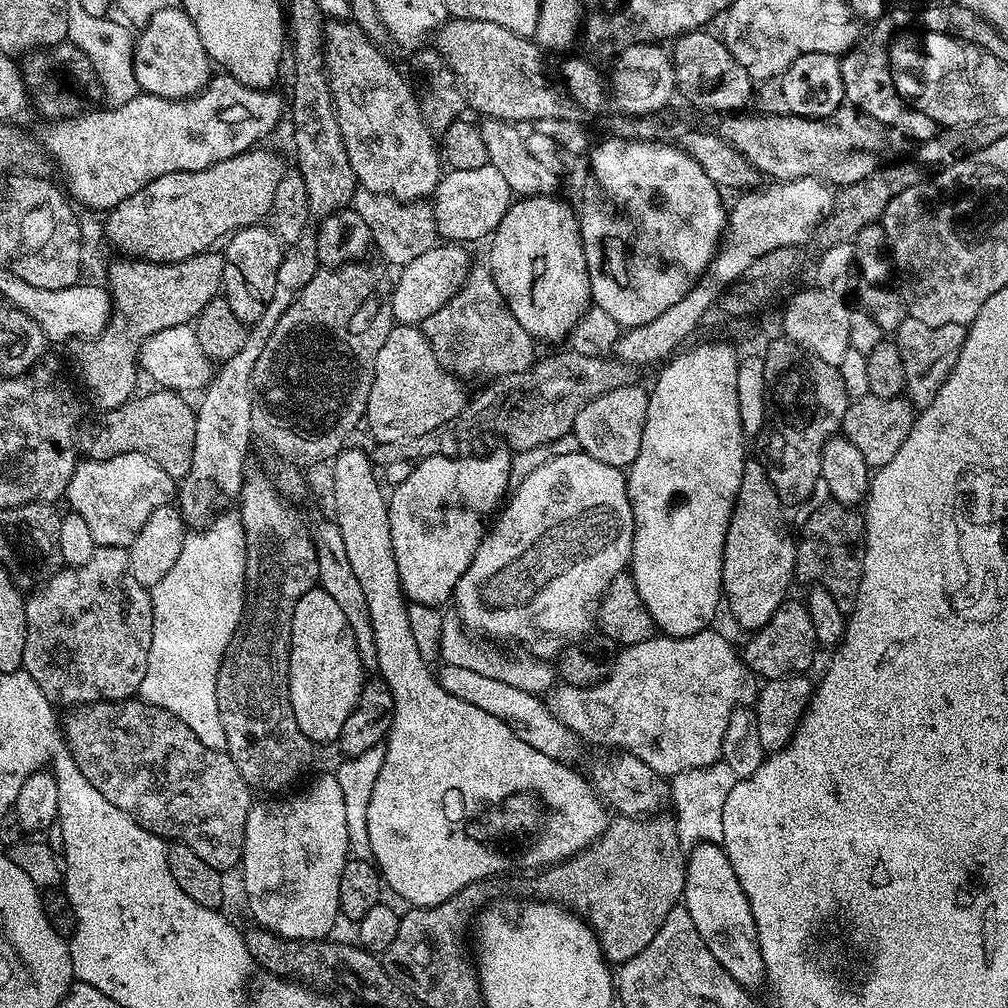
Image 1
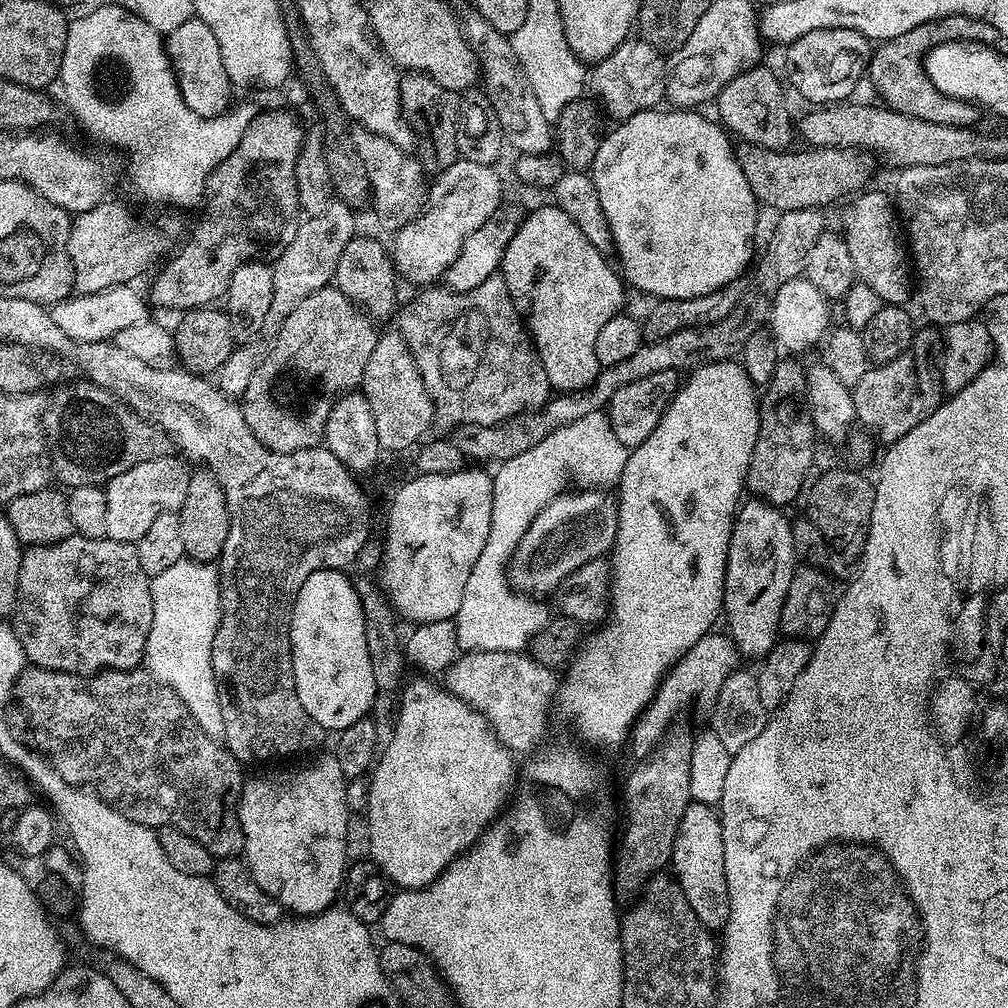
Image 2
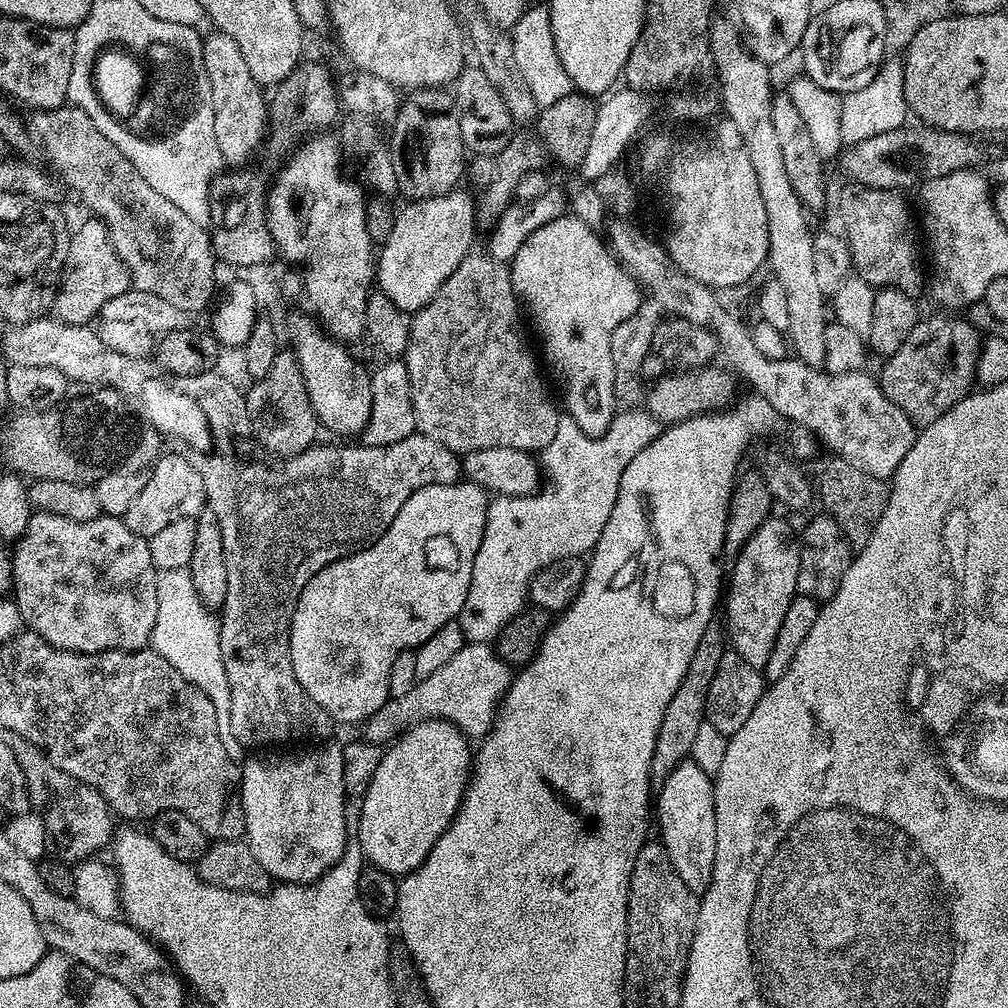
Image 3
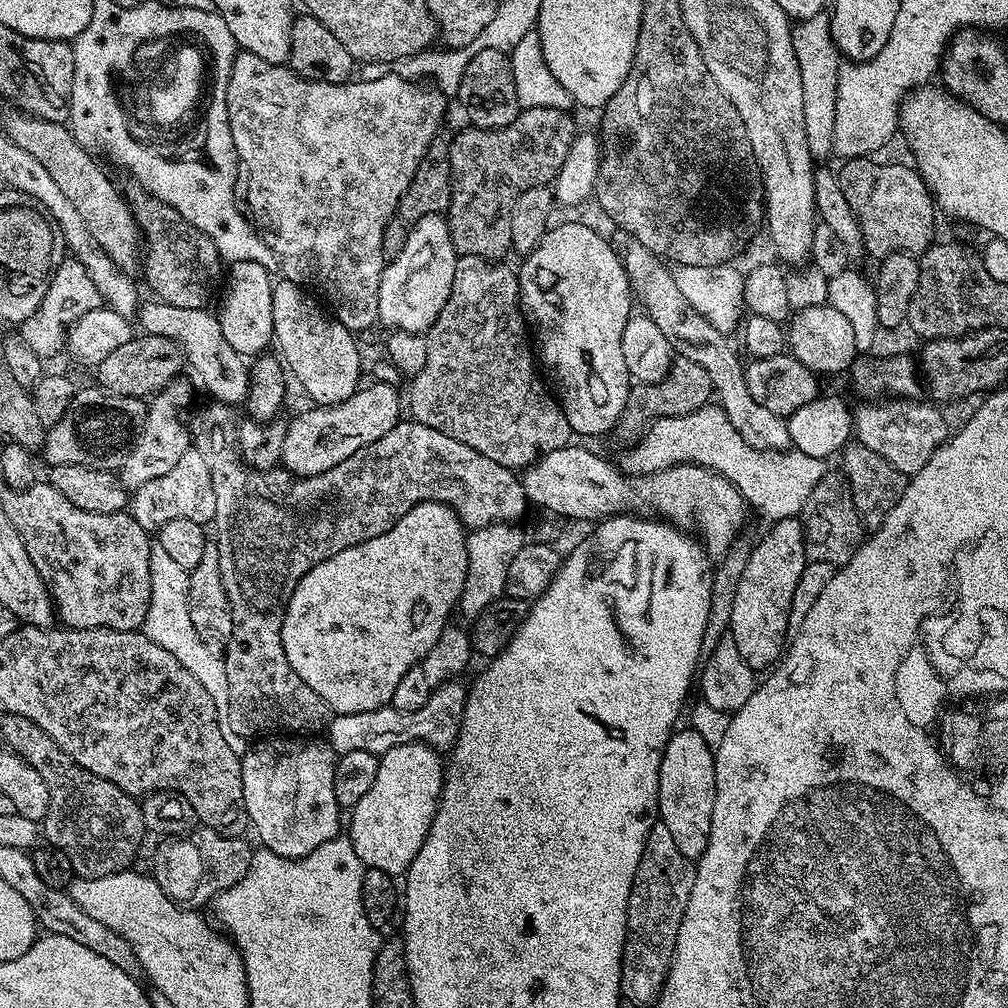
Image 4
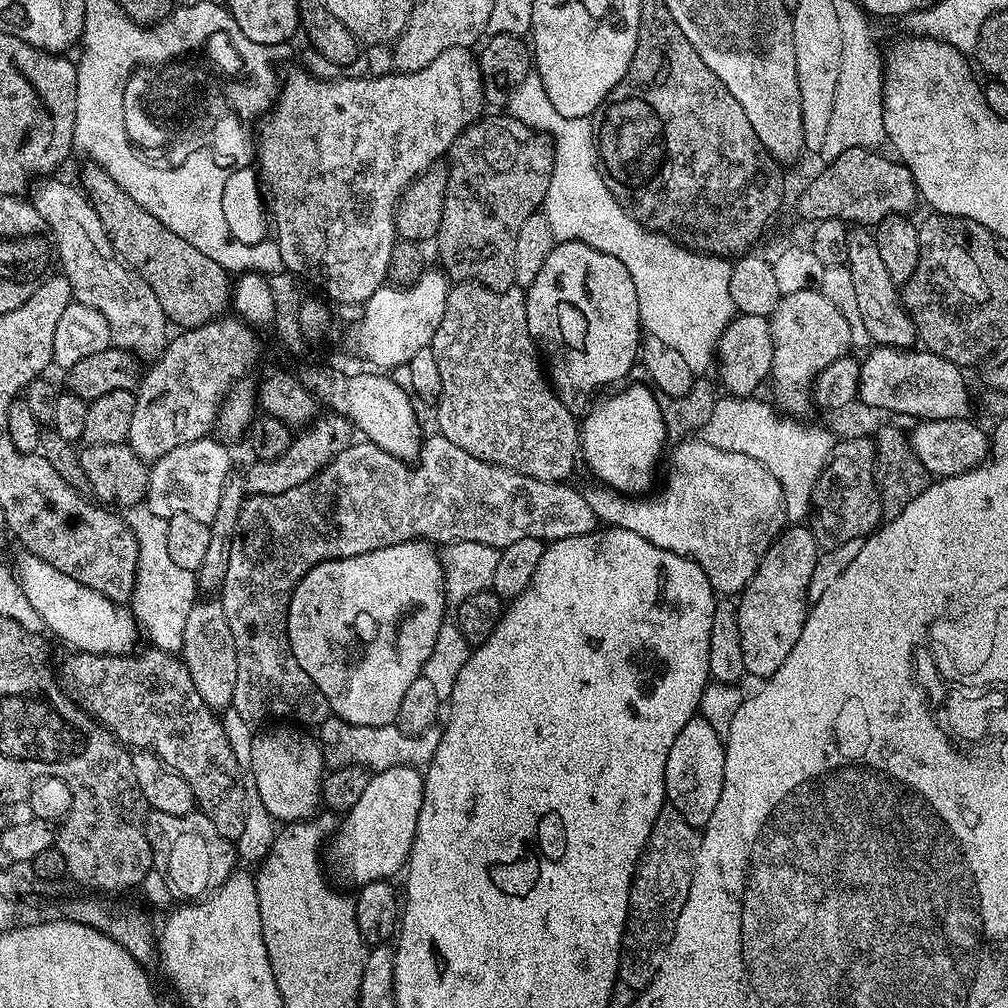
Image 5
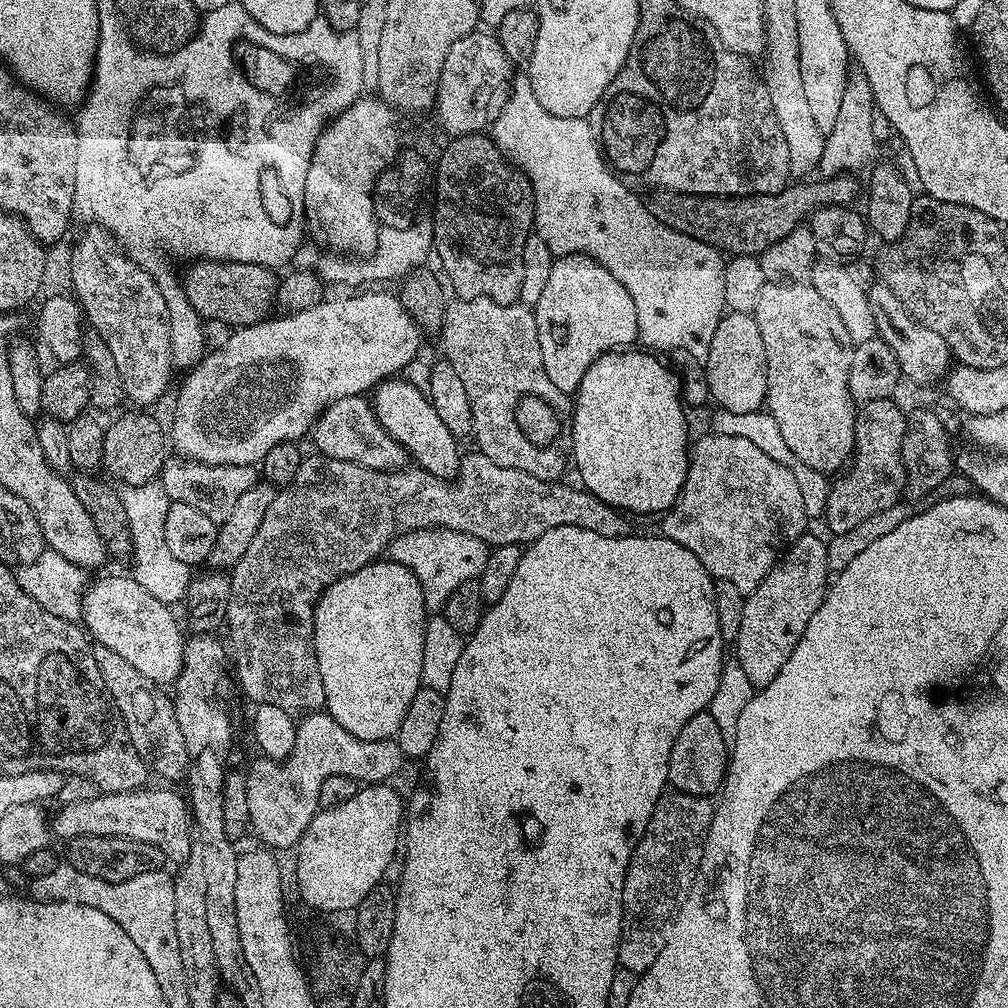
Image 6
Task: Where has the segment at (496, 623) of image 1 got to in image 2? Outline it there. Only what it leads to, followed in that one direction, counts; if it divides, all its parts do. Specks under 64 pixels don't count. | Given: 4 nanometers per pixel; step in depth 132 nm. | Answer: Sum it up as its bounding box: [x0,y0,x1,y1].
[508,490,618,598]

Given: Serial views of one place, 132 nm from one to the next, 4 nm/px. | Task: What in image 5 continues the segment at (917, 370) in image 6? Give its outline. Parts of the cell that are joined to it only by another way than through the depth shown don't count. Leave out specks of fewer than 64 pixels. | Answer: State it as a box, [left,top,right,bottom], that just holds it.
[846,227,918,349]

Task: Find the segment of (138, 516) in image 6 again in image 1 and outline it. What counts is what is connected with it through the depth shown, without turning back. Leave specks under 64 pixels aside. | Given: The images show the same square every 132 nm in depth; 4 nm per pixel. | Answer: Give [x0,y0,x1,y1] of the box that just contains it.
[138,510,246,752]

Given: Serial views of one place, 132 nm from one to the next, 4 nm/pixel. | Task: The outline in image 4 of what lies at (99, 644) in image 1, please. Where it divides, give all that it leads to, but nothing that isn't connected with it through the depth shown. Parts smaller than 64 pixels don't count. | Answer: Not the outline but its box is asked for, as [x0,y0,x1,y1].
[2,482,153,632]

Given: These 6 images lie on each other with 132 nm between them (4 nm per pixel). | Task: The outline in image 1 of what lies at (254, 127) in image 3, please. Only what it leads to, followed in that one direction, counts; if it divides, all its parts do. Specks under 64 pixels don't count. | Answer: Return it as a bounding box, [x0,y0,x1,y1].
[132,6,210,100]

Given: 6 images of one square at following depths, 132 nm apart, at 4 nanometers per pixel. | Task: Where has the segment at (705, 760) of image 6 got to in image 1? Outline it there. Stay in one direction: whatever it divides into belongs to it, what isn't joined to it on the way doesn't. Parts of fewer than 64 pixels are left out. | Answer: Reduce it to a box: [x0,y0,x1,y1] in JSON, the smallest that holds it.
[682,843,764,990]

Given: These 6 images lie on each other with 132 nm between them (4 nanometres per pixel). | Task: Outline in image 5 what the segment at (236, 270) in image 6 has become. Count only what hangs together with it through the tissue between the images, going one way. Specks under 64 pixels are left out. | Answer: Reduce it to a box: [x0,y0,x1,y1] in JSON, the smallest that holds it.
[82,163,234,330]

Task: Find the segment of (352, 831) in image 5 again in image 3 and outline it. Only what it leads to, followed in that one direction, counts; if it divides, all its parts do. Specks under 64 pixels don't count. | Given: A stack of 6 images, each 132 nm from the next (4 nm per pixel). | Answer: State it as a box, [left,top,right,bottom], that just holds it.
[358,720,474,878]

